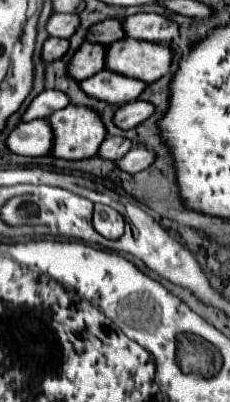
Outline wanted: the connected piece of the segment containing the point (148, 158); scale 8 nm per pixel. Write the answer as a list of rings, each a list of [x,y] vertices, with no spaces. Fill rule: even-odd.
[[[134,146],[124,158],[118,160],[118,166],[120,166],[120,170],[124,170],[128,174],[136,174],[136,172],[146,170],[150,164],[154,164],[154,160],[156,160],[156,154],[152,150]]]

